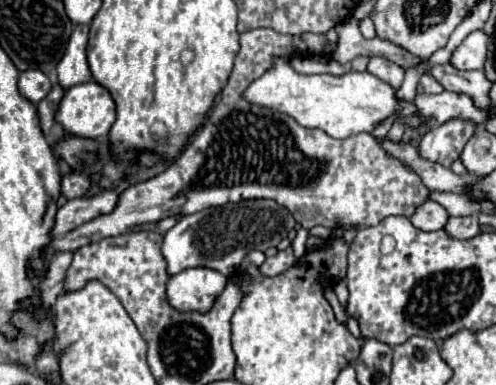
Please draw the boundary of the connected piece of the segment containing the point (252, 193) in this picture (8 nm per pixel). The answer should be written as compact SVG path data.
M272 28L242 32L240 52L222 92L222 100L182 156L154 178L136 182L118 194L118 202L110 214L100 214L84 222L64 238L52 238L42 252L74 252L102 238L126 234L134 226L248 198L270 198L280 202L306 230L318 224L326 228L334 228L336 224L358 224L364 228L376 226L392 214L412 216L416 208L428 200L430 190L416 174L404 170L396 158L388 158L372 134L336 140L324 130L302 128L294 118L252 106L240 96L248 82L260 78L260 74L272 66L272 54L284 60L290 60L300 48L322 54L324 44L326 38L322 34L286 36Z

